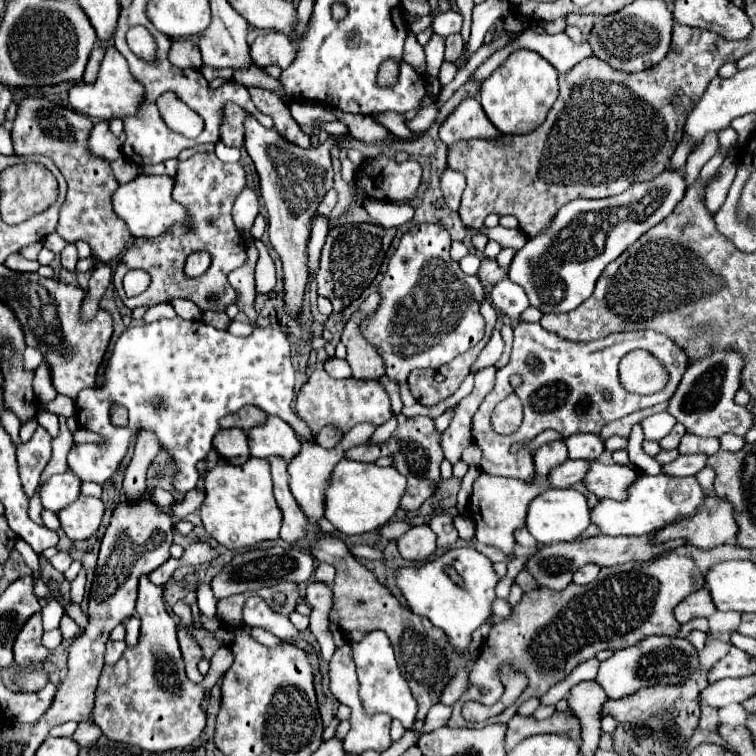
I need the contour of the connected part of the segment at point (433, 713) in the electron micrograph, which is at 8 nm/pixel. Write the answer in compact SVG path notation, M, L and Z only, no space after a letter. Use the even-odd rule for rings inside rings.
M441 704L431 706L431 710L427 712L423 730L417 732L417 738L421 738L421 734L429 734L431 730L437 730L437 728L445 726L447 720L449 720L449 714L451 714L451 708L449 708L449 706L441 706Z

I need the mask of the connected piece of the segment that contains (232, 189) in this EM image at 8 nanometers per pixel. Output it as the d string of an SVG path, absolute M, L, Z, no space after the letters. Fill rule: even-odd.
M205 152L203 156L195 154L189 160L179 162L179 168L175 174L173 198L177 202L181 202L189 210L189 214L193 214L193 228L185 228L185 230L173 228L151 240L147 240L147 238L133 240L133 244L119 258L115 272L113 272L115 290L119 292L119 296L127 308L133 310L137 306L169 302L171 298L179 296L179 298L193 300L203 312L205 310L225 312L225 308L235 302L237 294L231 288L227 274L245 262L245 238L233 226L233 220L231 220L231 206L233 206L235 194L237 194L237 190L241 190L241 186L245 186L243 166L237 162L235 164L221 162L215 156L215 152ZM195 250L207 250L211 254L213 262L205 274L201 274L197 278L189 278L183 274L183 262ZM135 268L145 270L151 276L151 284L139 296L127 298L123 292L123 276ZM209 294L215 294L219 298L217 304L211 304L207 300Z

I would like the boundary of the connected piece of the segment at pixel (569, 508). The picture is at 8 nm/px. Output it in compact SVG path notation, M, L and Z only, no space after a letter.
M573 488L565 490L547 490L539 494L527 510L527 530L533 534L537 542L553 544L553 542L573 542L579 534L589 526L589 506L581 492Z

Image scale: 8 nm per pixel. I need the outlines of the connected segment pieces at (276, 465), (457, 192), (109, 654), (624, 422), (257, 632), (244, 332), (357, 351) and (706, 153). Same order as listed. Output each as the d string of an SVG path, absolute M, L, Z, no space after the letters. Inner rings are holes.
M273 456L273 458L269 458L269 464L271 464L271 476L273 476L273 494L275 494L277 506L283 512L281 538L293 544L293 542L305 538L309 522L289 490L289 476L287 476L285 458Z
M447 168L441 176L441 188L443 188L443 196L447 200L447 206L457 212L459 204L461 204L461 196L465 190L465 176L461 172L455 172L451 168Z
M111 641L106 644L105 664L111 665L117 662L126 649L125 641Z
M663 402L663 404L653 406L653 408L639 410L639 412L631 414L631 416L625 416L625 418L621 418L621 420L615 420L615 422L607 424L607 426L599 432L599 436L601 436L601 438L609 438L609 436L617 434L617 436L625 436L625 438L627 438L627 436L631 434L631 428L633 428L635 424L639 424L643 418L647 418L647 416L651 416L651 414L657 414L657 412L667 410L667 406L669 406L669 402Z
M251 628L251 636L257 640L257 642L261 642L263 646L279 646L279 644L283 644L283 640L275 636L269 632L269 630L263 630L263 628Z
M232 320L228 331L231 332L231 334L238 336L238 337L245 337L249 336L251 332L253 332L254 326L251 325L248 322L242 322L239 320Z
M373 292L359 306L359 310L355 310L351 314L351 318L347 320L347 324L343 328L343 334L341 334L341 342L347 348L347 362L353 370L353 376L357 376L357 378L379 378L385 372L385 366L383 366L377 350L361 338L359 328L357 328L363 318L373 314L377 304L379 304L379 294Z
M709 134L703 144L693 152L689 154L686 162L685 178L687 182L687 188L689 188L694 181L698 178L701 168L705 165L705 162L717 152L717 136L715 134Z

